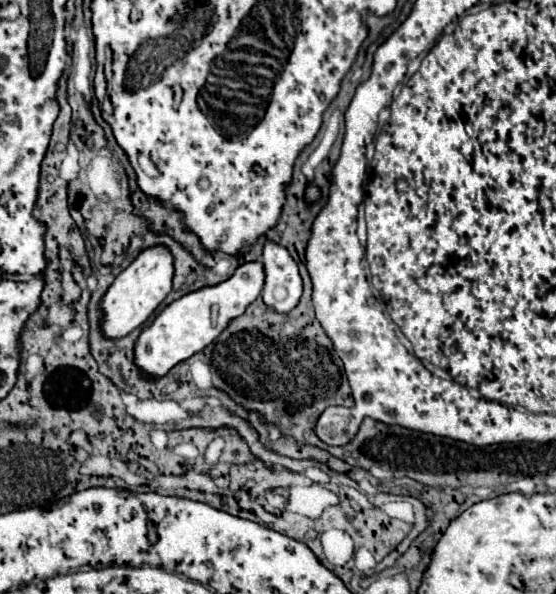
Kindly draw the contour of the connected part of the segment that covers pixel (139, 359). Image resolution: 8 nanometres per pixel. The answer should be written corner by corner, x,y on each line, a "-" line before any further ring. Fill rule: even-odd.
245,262
227,280
215,286
203,286
191,294
171,302
139,336
135,344
135,364
145,376
165,376
175,364
201,352
211,344
231,320
241,316
251,302
261,294
265,284
263,264

